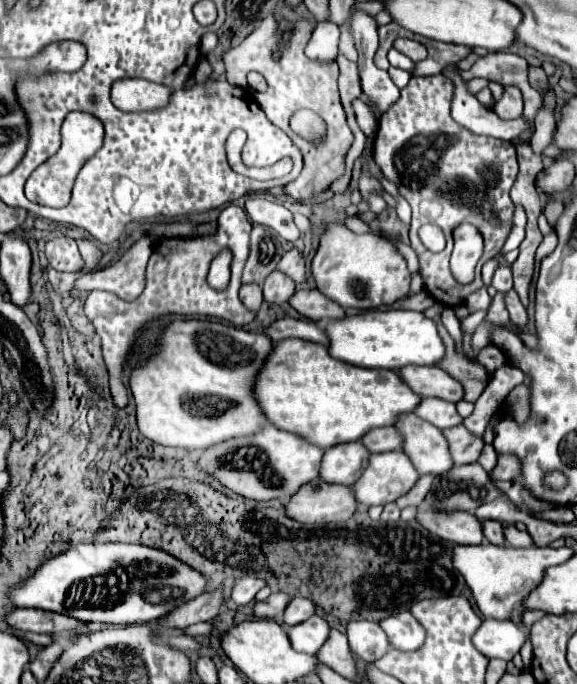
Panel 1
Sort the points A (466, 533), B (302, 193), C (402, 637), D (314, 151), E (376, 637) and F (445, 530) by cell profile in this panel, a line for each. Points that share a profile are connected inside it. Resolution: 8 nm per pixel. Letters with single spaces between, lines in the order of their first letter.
A F
B D
C
E

